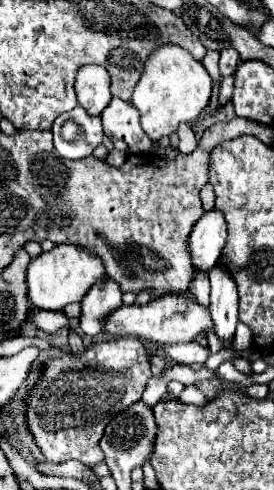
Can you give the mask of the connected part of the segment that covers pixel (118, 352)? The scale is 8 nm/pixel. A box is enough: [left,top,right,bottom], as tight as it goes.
[26,338,150,466]

